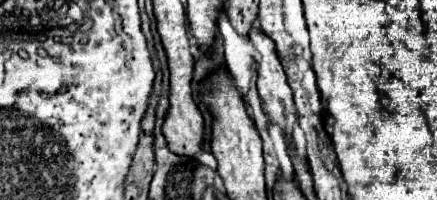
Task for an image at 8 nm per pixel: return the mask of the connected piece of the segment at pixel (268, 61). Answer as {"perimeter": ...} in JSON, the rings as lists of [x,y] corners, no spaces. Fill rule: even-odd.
{"perimeter":[[[254,20],[250,32],[248,32],[248,38],[252,42],[252,46],[256,48],[256,52],[260,54],[260,60],[258,60],[258,92],[264,100],[264,112],[266,116],[270,118],[270,124],[276,124],[282,128],[284,136],[290,140],[292,138],[292,124],[296,120],[296,110],[294,110],[294,100],[292,100],[292,90],[286,82],[286,74],[282,70],[282,64],[280,64],[280,58],[278,58],[278,52],[276,52],[276,42],[272,42],[268,38],[268,34],[262,32],[262,28],[258,26],[258,20]]]}

